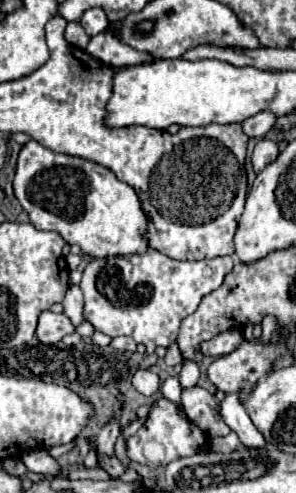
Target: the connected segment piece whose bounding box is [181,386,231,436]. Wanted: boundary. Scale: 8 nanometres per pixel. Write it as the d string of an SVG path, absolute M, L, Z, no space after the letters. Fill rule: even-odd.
M187 388L183 390L183 406L187 418L197 424L209 436L227 436L231 428L219 416L217 400L205 388Z

